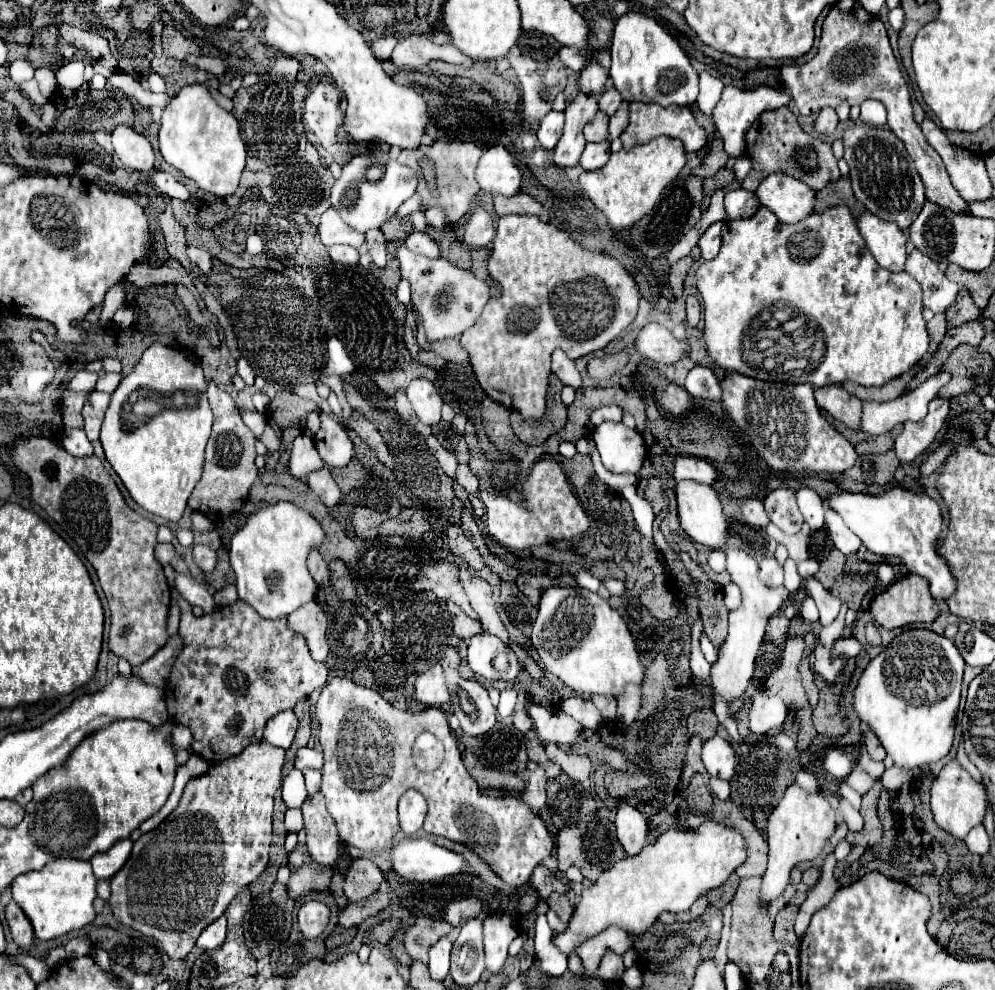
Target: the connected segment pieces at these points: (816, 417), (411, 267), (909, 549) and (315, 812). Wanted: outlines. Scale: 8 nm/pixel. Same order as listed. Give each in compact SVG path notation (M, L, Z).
M729 372L721 380L723 408L735 426L749 436L755 452L765 458L775 472L845 472L855 460L853 444L841 436L823 416L809 384L761 382L743 374Z
M397 246L395 256L401 262L401 276L411 282L411 304L421 318L421 326L429 342L461 336L479 318L485 302L489 300L489 286L475 278L469 270L453 266L445 258L425 258L413 254L405 246Z
M893 488L881 496L867 496L867 494L851 494L841 492L833 494L827 500L827 506L841 514L847 526L863 540L863 546L879 556L897 556L907 566L909 572L919 574L929 580L931 594L935 600L947 602L955 590L955 574L947 560L939 556L937 540L943 528L941 506L929 498L927 494L917 494L903 488Z
M321 794L309 796L303 804L305 844L311 858L321 866L334 866L339 857L339 834L335 820L325 808Z

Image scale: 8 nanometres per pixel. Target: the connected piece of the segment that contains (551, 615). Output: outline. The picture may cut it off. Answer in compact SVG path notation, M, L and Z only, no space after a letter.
M549 588L539 602L539 616L533 626L531 642L545 664L565 686L583 696L601 694L619 698L627 684L641 688L645 668L639 662L635 640L607 600L585 588Z

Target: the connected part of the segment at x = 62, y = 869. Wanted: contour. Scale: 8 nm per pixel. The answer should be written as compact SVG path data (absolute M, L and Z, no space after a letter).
M59 858L47 864L43 870L17 876L11 884L12 898L33 924L35 936L41 940L51 940L67 932L77 932L95 920L95 882L97 878L93 876L89 862Z

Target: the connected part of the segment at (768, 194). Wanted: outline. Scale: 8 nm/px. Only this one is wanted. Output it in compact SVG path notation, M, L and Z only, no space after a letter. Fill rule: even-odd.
M785 172L767 176L755 194L783 224L797 224L815 212L815 190Z

